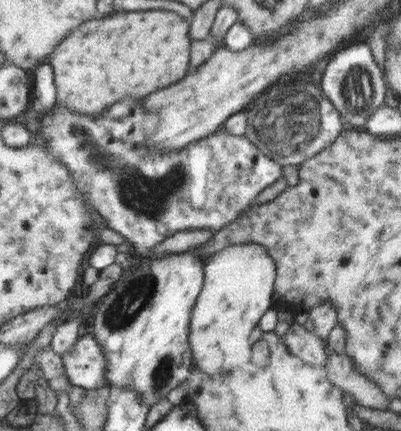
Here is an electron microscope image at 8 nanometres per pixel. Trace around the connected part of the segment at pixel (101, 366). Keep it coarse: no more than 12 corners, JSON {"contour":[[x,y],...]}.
{"contour":[[93,334],[63,355],[73,385],[106,386],[108,358]]}

